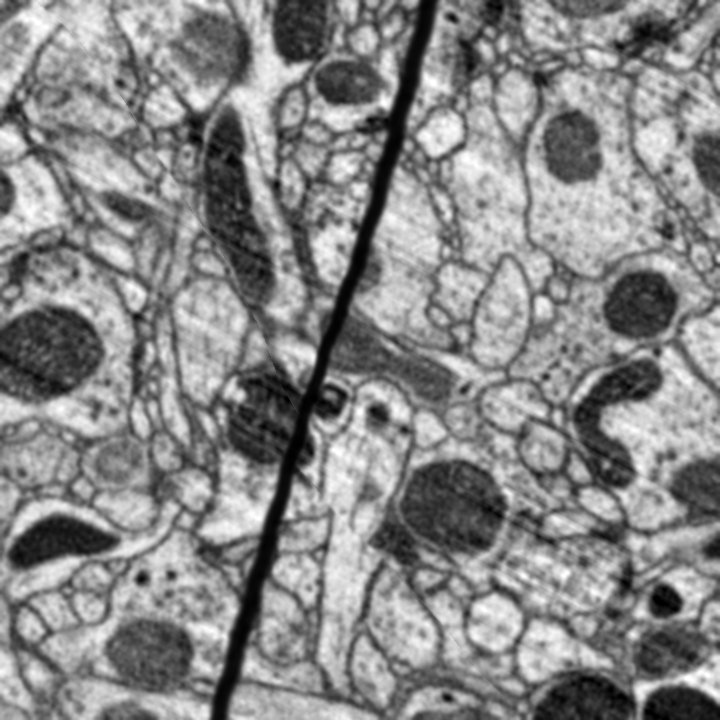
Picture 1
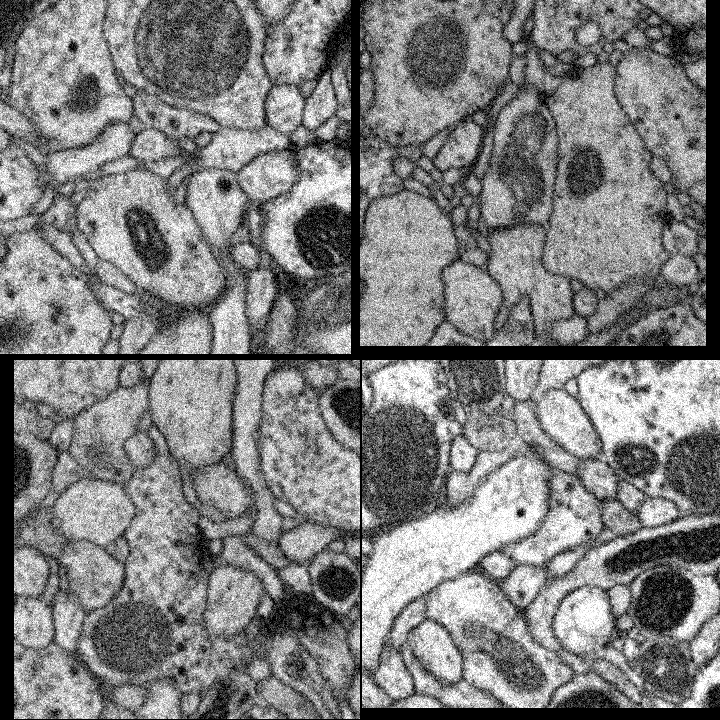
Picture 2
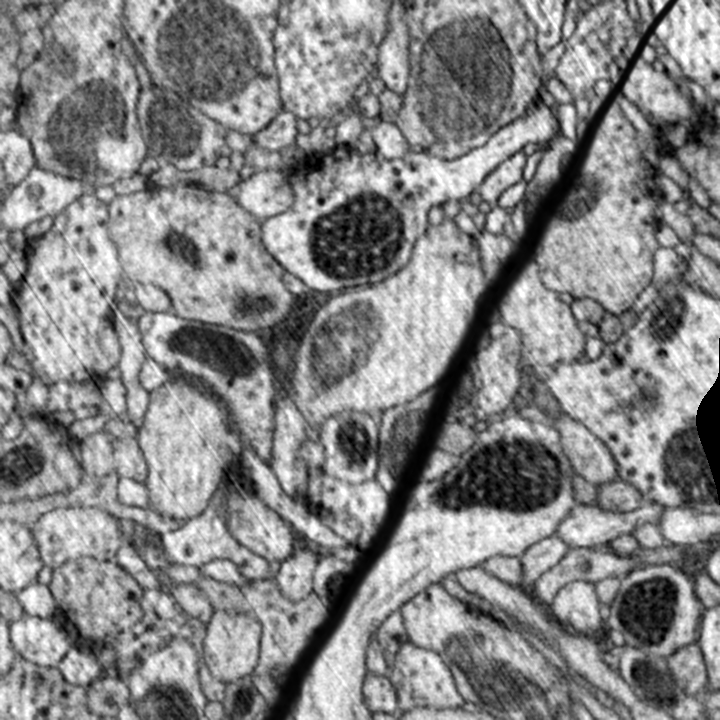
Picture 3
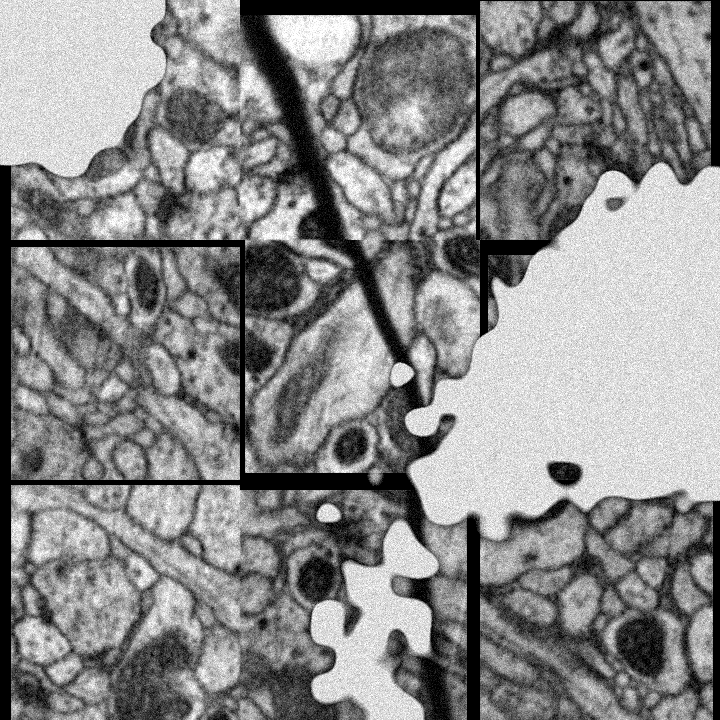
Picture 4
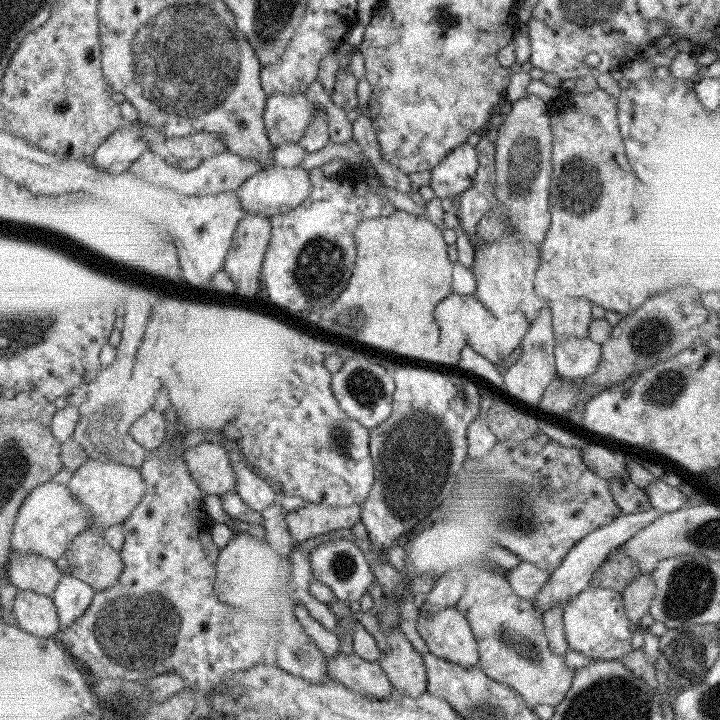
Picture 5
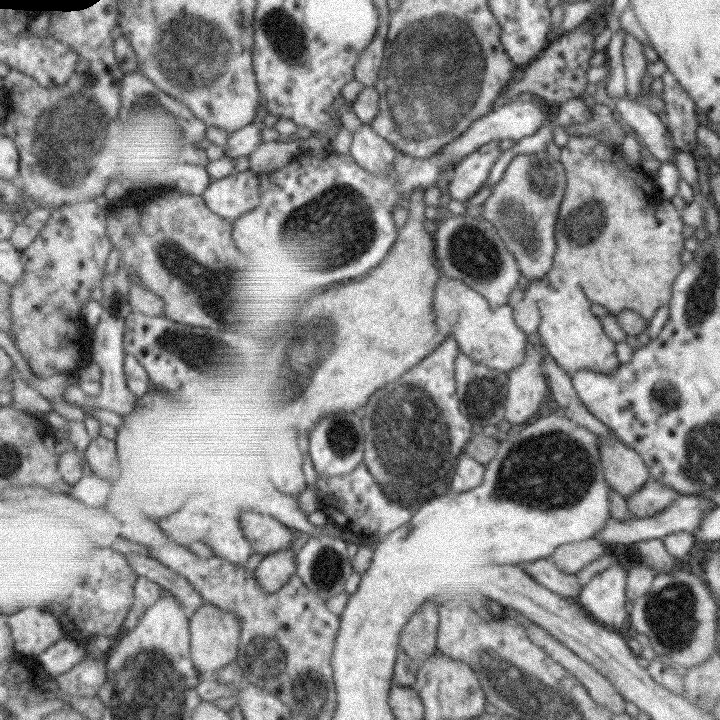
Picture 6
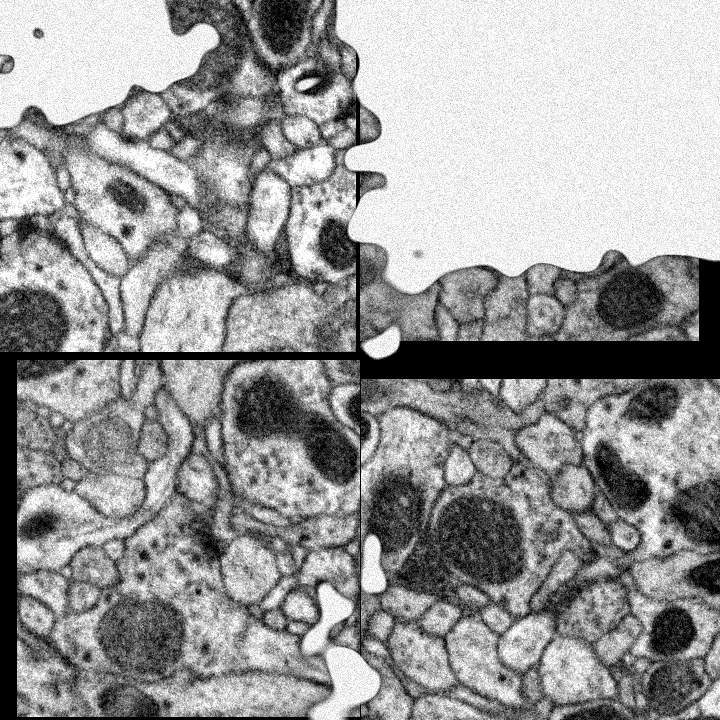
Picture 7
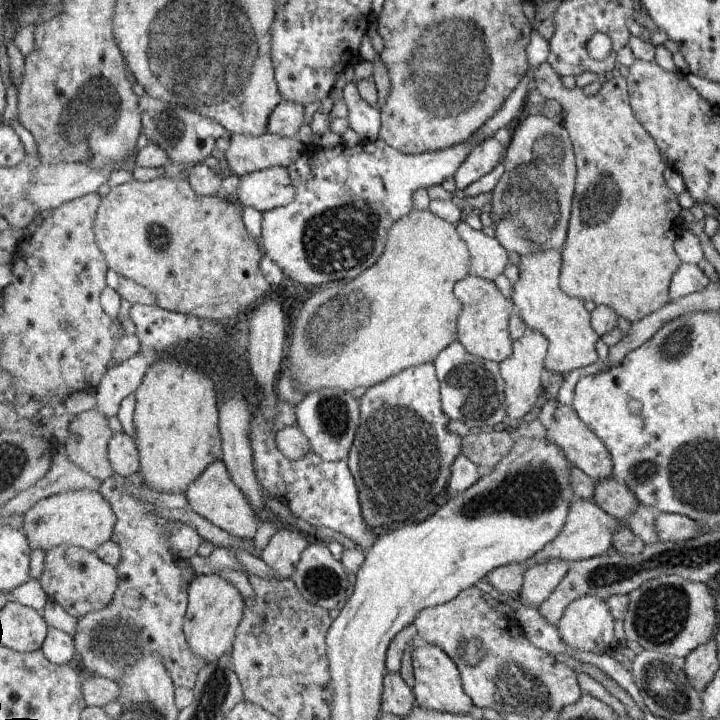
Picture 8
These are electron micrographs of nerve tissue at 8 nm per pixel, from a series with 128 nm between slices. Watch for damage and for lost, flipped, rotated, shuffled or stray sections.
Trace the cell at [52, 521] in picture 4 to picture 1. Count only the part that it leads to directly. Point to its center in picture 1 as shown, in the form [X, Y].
[135, 510]

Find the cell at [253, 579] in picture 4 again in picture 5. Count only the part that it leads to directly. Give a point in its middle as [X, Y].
[311, 522]

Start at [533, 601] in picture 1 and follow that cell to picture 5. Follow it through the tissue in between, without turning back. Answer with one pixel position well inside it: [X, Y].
[619, 572]

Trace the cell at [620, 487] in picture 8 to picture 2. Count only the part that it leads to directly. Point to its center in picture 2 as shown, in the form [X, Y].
[599, 476]

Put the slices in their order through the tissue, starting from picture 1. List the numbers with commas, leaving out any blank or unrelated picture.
1, 7, 5, 2, 8, 3, 6, 4

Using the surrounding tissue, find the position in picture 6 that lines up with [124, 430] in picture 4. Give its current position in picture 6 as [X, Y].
[96, 431]

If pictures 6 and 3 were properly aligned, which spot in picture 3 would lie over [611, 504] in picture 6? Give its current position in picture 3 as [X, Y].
[590, 504]

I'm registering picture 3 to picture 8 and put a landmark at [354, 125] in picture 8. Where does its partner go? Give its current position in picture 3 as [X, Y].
[369, 133]

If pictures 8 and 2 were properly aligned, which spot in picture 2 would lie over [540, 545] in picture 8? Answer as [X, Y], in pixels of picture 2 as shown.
[541, 532]

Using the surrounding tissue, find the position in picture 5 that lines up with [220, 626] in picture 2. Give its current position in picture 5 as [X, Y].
[223, 617]

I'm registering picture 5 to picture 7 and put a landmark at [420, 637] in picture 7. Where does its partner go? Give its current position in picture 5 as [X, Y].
[438, 602]

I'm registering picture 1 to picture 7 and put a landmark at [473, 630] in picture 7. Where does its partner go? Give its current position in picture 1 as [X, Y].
[445, 596]

